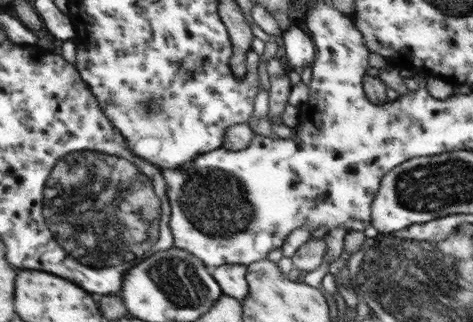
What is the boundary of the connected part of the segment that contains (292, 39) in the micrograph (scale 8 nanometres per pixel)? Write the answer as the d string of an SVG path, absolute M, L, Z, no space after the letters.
M291 28L281 35L283 50L285 50L285 63L292 70L300 73L303 68L310 66L317 55L317 50L309 36L299 28Z

